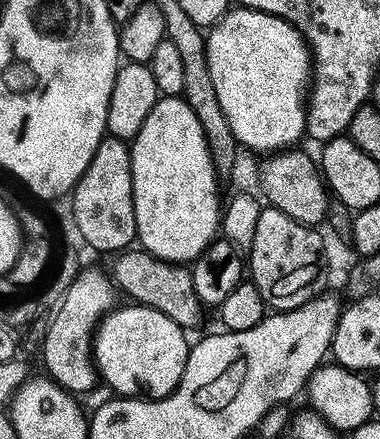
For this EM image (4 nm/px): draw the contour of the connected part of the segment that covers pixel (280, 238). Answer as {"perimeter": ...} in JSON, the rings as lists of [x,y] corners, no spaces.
{"perimeter":[[[271,206],[261,207],[258,214],[254,242],[246,252],[246,268],[265,305],[272,310],[289,312],[291,308],[310,302],[328,288],[327,262],[317,229]]]}

